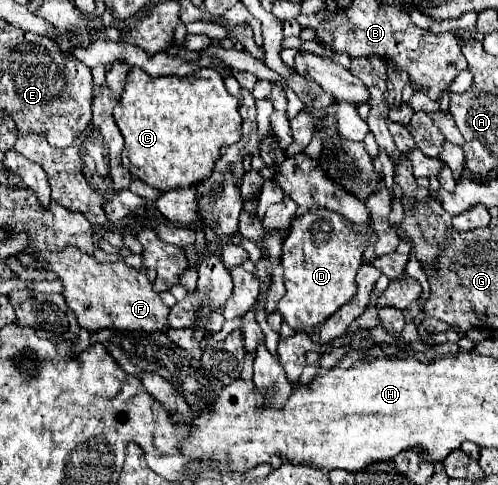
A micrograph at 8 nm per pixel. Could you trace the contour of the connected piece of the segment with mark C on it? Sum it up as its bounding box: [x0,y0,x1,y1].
[113,68,241,192]

